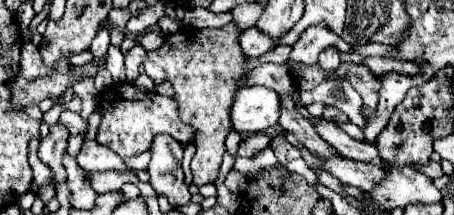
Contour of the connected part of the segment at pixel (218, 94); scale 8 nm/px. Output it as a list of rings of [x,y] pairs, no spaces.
[[[230,21],[220,29],[194,29],[182,27],[178,33],[166,37],[164,45],[152,53],[148,53],[144,61],[146,75],[160,83],[164,79],[172,81],[178,101],[178,111],[184,123],[190,123],[196,129],[196,155],[192,159],[192,175],[194,185],[202,187],[212,183],[218,177],[218,169],[224,157],[224,141],[232,131],[230,127],[230,103],[234,103],[236,91],[242,87],[240,79],[244,79],[248,69],[248,59],[242,55],[238,35],[242,29]]]

